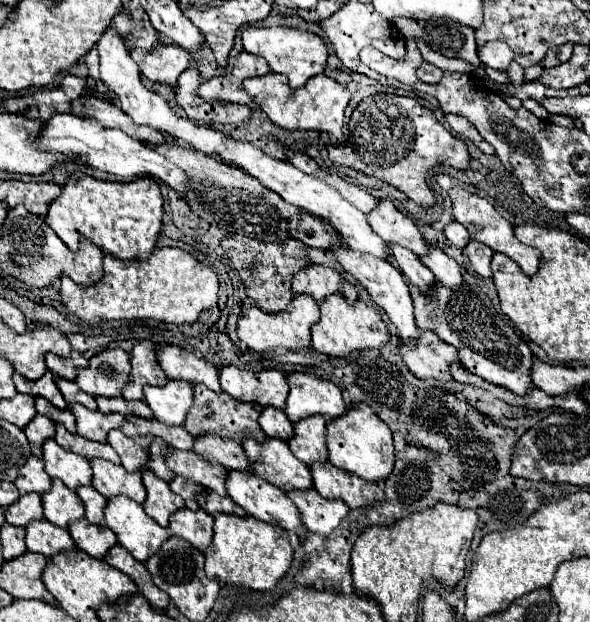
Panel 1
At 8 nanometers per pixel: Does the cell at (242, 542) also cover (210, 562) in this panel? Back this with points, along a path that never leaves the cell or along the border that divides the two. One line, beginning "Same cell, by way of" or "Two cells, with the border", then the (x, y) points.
Same cell, by way of (223, 553)

